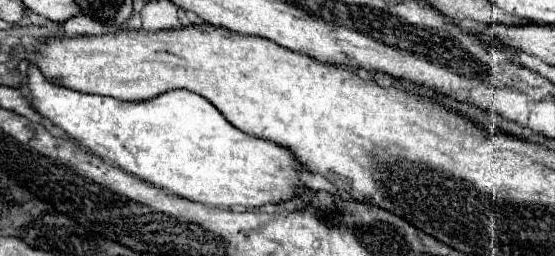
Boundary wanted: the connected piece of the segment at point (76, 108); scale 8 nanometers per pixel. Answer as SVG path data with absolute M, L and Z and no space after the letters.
M32 63L26 69L24 89L30 91L32 107L70 139L120 169L188 201L224 209L236 205L250 209L286 203L304 187L298 177L302 163L290 149L246 135L196 93L176 89L152 101L128 103L52 85Z

